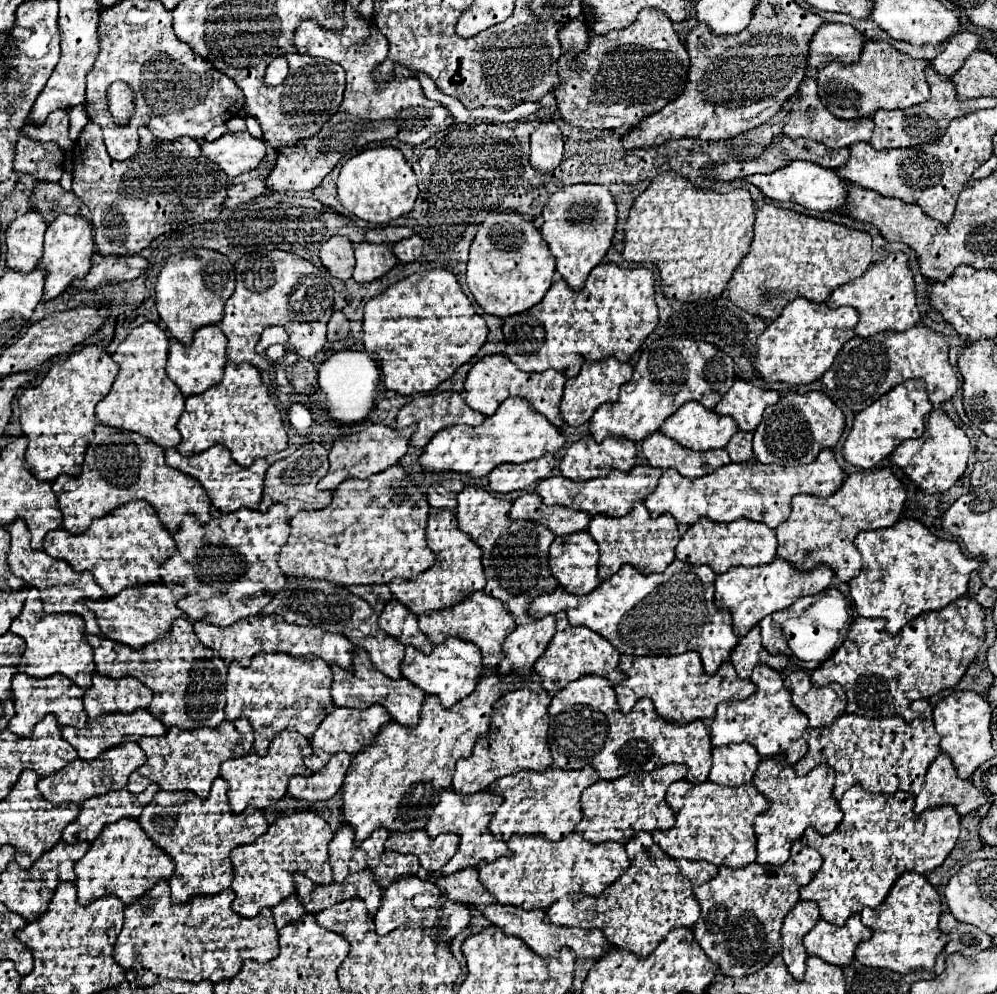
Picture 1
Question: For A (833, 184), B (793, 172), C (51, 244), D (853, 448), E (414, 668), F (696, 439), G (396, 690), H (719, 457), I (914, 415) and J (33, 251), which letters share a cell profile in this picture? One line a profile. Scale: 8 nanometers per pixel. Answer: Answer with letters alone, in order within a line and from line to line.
A B
C
D I
E
F
G
H
J

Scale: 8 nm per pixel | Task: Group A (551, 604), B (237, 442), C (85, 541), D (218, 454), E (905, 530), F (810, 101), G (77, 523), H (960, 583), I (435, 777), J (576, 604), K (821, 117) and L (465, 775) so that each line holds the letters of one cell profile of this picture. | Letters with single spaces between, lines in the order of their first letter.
A J
B
C
D
E H
F K
G
I
L

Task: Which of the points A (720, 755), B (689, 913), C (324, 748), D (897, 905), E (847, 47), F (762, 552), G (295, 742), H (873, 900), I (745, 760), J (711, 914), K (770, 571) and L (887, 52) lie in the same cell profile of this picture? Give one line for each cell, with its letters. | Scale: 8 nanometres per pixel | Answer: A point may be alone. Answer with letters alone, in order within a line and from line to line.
A I
B
C
D
E
F
G
H
J
K
L

